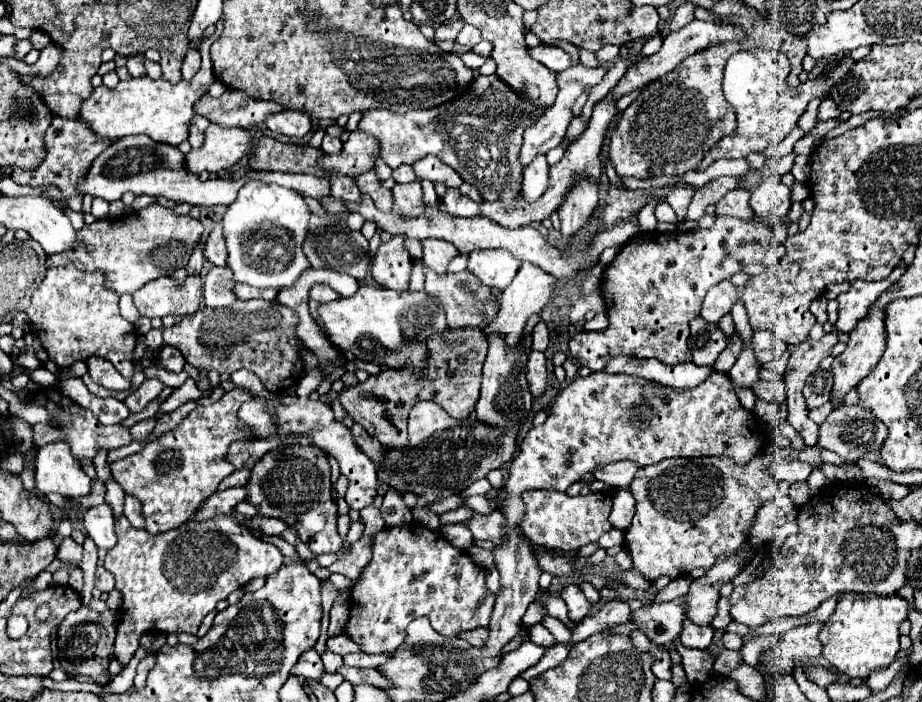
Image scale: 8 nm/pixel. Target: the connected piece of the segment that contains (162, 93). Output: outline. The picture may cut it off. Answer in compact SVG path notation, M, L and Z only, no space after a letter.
M223 15L215 24L215 32L205 39L200 48L202 62L199 72L193 76L193 80L181 78L177 84L169 84L165 78L153 80L149 74L143 74L139 78L131 78L127 82L119 82L115 90L109 90L105 86L99 86L93 90L91 98L87 98L81 106L81 118L91 124L91 128L109 140L119 140L123 136L133 134L145 134L155 142L165 142L179 146L187 140L187 132L191 126L191 120L195 116L195 102L209 92L209 86L215 82L213 76L213 62L210 58L211 44L223 31Z

